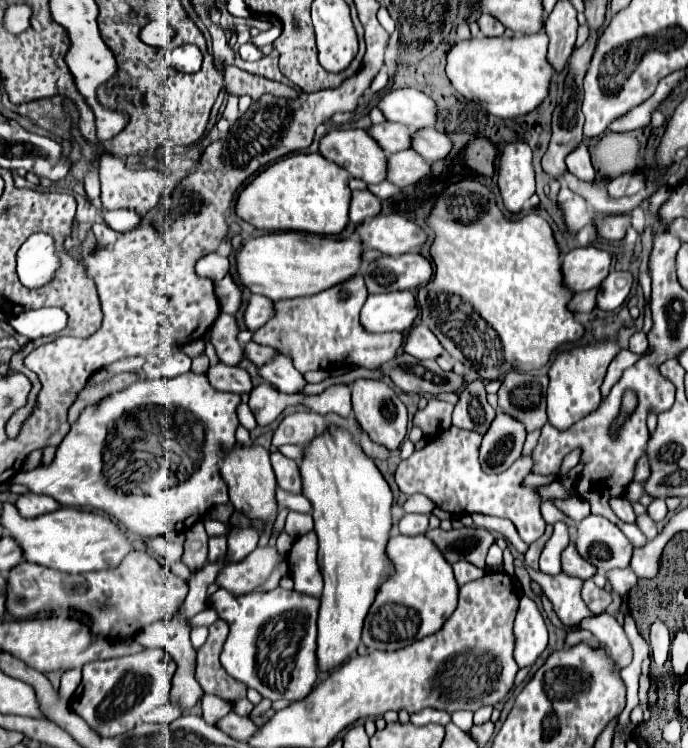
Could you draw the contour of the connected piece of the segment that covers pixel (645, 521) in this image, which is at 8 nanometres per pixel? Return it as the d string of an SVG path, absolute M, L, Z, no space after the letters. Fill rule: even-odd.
M640 514L640 516L638 516L638 520L636 520L636 526L642 530L642 534L644 534L648 540L652 540L652 538L658 534L656 524L648 518L648 514Z

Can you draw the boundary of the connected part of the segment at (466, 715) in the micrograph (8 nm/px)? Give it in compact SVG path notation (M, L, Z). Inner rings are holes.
M459 710L451 715L451 721L461 730L467 732L473 726L473 712L468 710Z

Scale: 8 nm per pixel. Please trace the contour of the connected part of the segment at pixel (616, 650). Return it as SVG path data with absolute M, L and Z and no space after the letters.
M604 612L604 614L598 614L598 616L584 618L580 622L580 628L592 632L610 650L610 656L614 658L614 662L620 668L624 668L632 662L632 646L626 638L622 624L616 620L616 616Z

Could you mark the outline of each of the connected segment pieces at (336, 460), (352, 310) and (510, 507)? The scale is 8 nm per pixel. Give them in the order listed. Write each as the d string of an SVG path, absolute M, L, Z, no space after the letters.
M334 426L304 446L300 476L302 494L312 504L314 532L320 540L318 564L324 574L316 664L318 672L332 672L356 652L366 612L382 580L394 570L384 552L392 530L392 492L374 460L364 454L352 434Z
M362 274L336 284L324 292L306 298L274 302L274 316L252 334L252 342L272 346L286 352L294 360L300 374L310 370L334 370L348 366L376 368L394 358L404 344L404 334L399 332L370 333L360 326L360 308L368 298Z
M452 426L450 430L438 434L430 440L422 450L416 450L408 460L402 460L396 470L396 484L398 488L410 494L424 494L428 496L438 508L450 514L490 514L498 518L508 518L520 538L526 544L532 544L544 534L544 518L540 514L542 498L536 486L524 486L524 478L532 474L534 458L532 454L520 456L514 466L510 466L502 474L486 474L478 462L478 446L482 436L472 430L462 430Z

